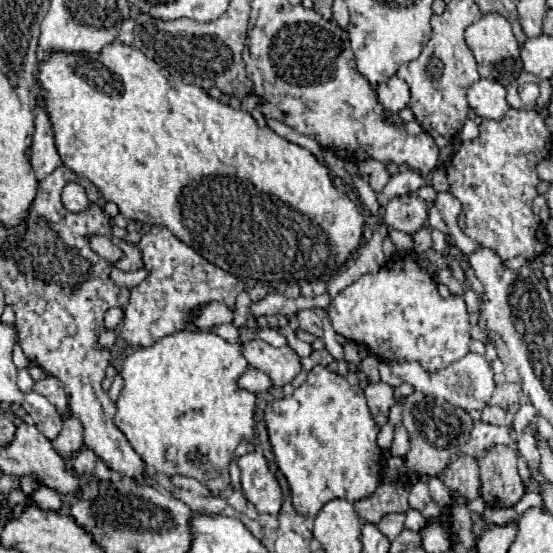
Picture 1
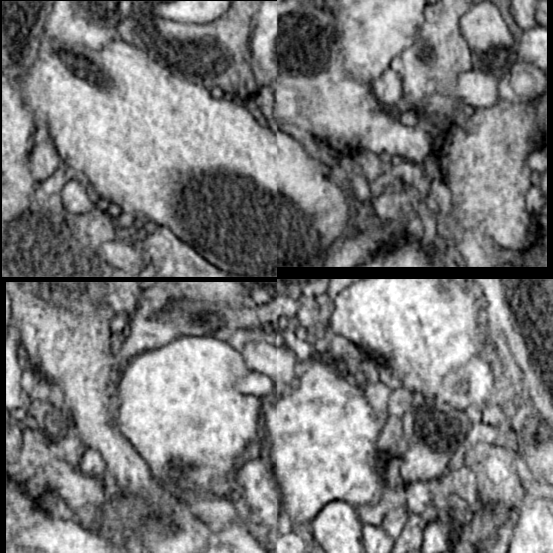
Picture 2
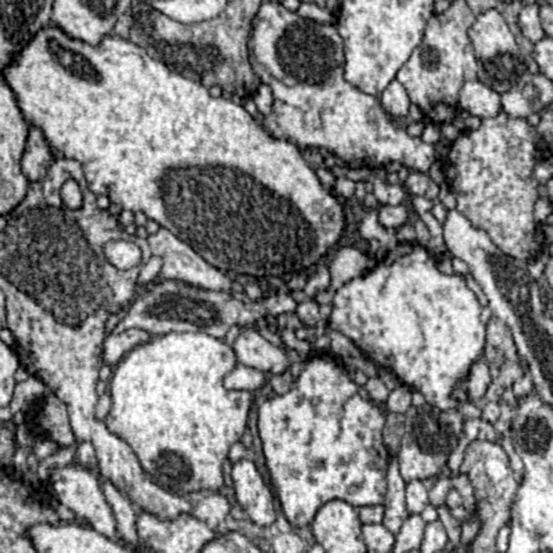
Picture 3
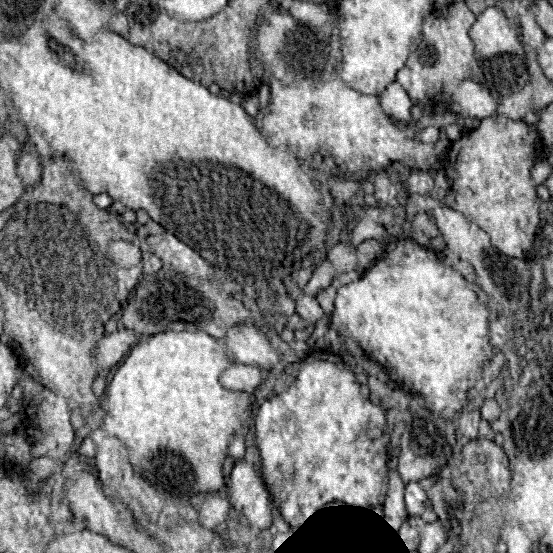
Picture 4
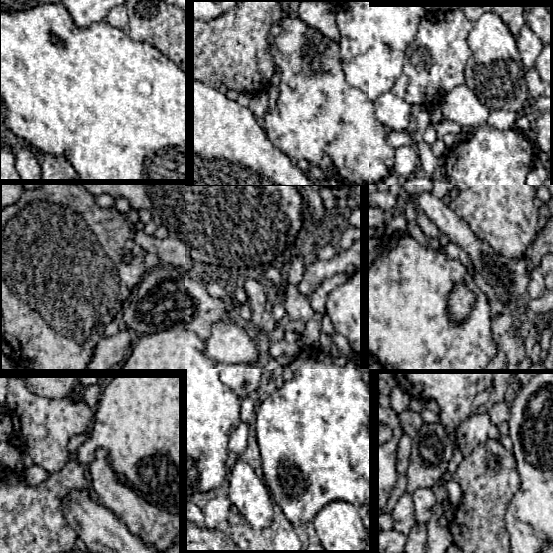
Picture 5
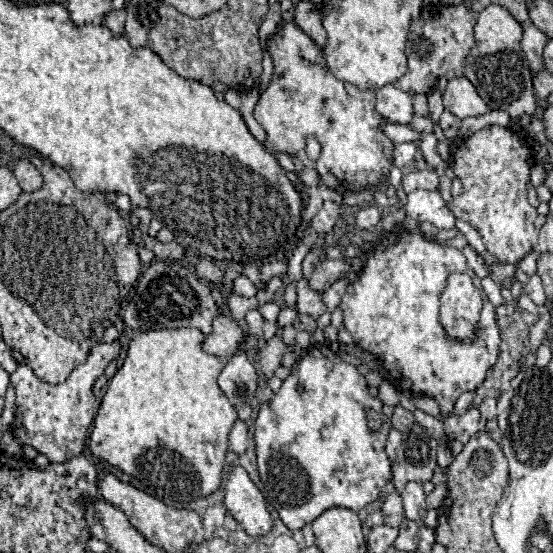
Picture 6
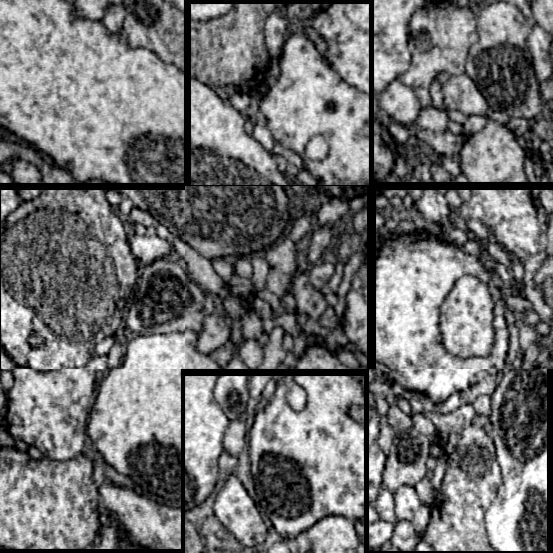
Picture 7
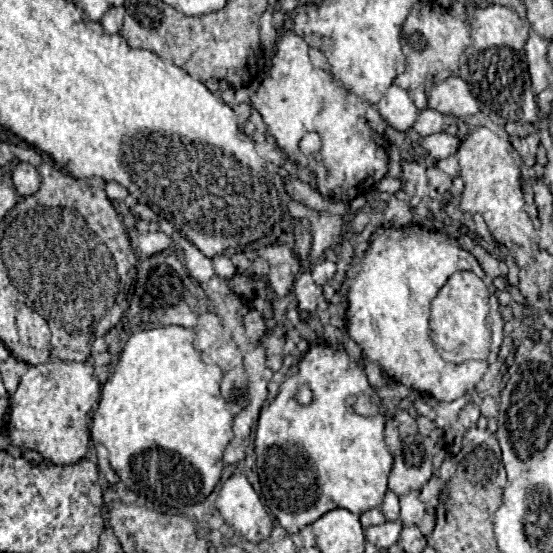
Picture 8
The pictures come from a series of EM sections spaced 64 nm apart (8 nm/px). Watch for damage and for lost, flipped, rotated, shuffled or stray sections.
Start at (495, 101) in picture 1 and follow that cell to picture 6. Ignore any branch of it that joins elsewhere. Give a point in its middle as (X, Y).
(460, 99)

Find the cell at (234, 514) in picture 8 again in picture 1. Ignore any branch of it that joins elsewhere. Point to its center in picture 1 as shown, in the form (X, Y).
(260, 486)

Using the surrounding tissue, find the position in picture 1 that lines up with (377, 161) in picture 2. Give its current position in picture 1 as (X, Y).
(384, 171)

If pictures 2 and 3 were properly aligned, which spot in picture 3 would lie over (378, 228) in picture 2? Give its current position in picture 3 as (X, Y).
(385, 238)

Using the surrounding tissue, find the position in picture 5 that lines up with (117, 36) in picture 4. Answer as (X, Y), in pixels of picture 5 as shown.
(117, 30)

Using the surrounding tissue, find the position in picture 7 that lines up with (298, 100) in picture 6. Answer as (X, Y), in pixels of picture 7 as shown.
(305, 104)

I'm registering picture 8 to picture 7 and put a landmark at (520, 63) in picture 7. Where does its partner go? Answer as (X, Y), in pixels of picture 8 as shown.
(516, 66)

